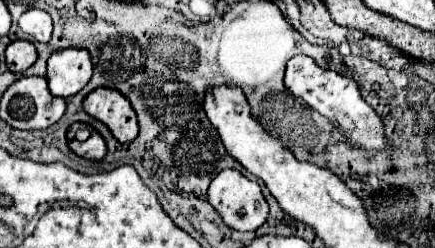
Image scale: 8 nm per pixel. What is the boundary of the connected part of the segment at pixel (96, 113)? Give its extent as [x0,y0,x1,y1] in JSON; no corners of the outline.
[83,88,137,142]

